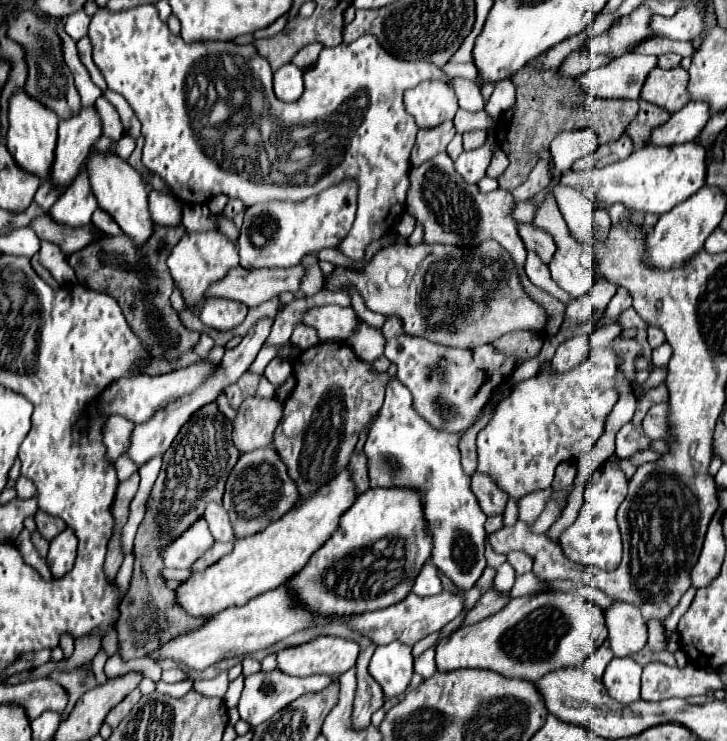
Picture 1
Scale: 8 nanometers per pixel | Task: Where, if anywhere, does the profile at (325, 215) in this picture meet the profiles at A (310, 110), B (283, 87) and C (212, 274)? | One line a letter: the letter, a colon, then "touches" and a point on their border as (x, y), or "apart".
A: touches (315, 195)
B: apart
C: touches (238, 254)

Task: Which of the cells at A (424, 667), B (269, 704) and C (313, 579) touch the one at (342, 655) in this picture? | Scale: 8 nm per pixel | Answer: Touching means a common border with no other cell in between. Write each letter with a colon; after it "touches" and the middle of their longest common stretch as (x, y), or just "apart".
A: apart
B: touches (305, 676)
C: apart

